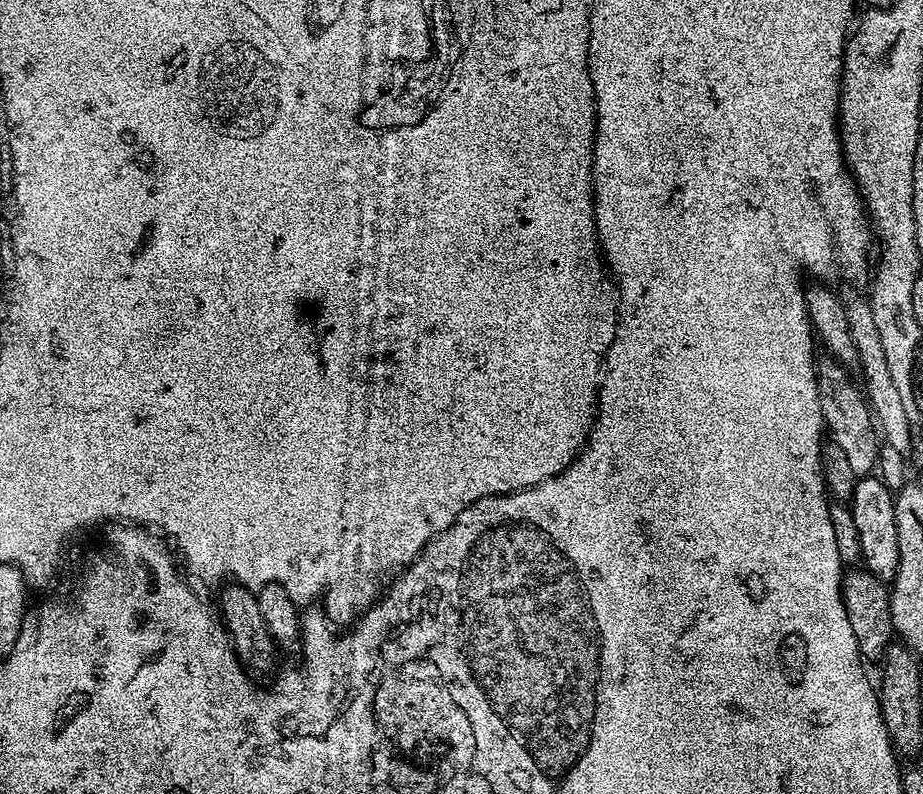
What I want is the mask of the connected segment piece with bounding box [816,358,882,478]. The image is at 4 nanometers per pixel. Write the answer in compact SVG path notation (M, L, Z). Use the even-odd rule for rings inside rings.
M821 359L816 365L816 384L820 388L820 417L824 419L824 428L830 435L831 443L837 444L850 462L857 478L863 478L877 467L881 459L881 441L878 428L874 423L872 409L862 393L859 383L851 380L849 369L844 368L834 359Z

